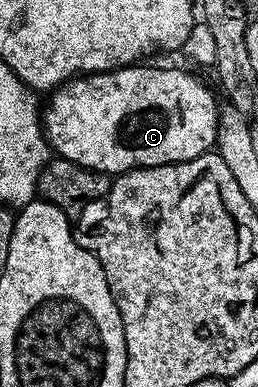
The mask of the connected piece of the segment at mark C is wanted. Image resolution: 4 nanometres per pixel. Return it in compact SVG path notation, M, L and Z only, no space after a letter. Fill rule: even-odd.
M149 63L125 65L110 73L90 73L66 81L48 94L49 106L43 109L43 128L49 149L57 157L67 159L96 173L120 175L130 169L146 169L152 165L170 165L190 161L210 152L217 143L219 104L213 93L197 77L181 69L156 69Z

